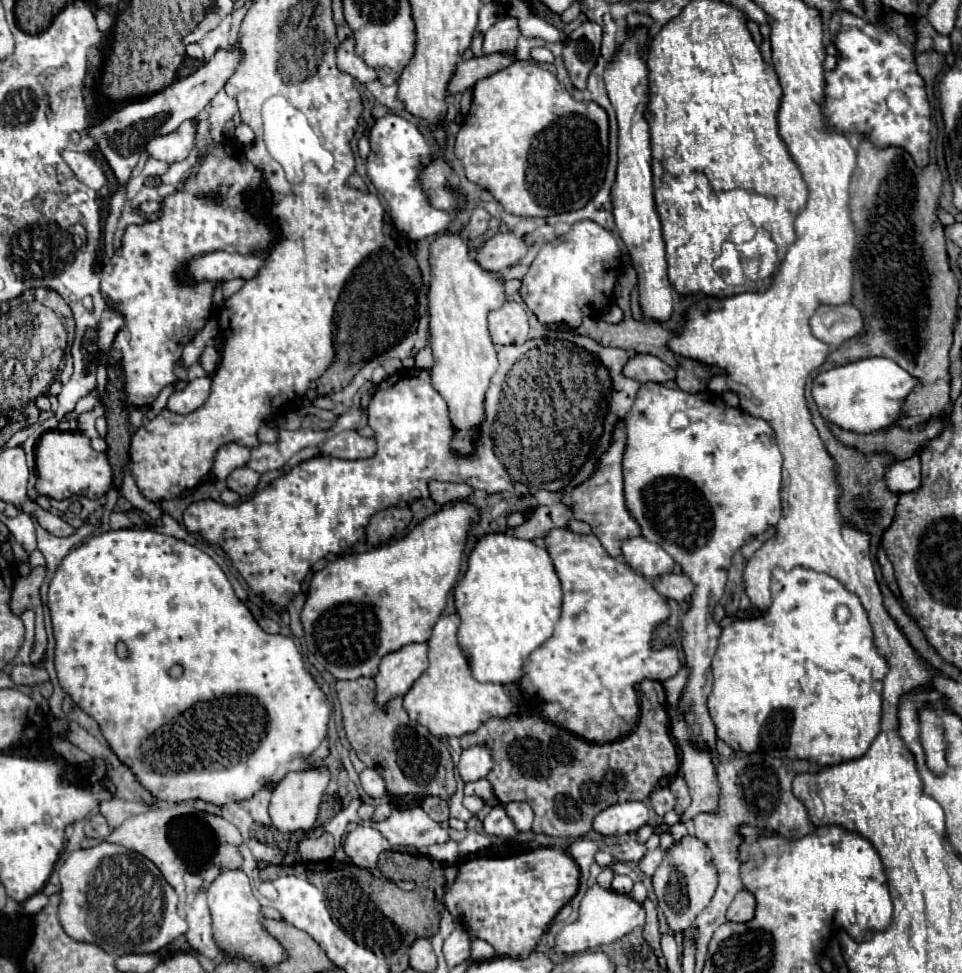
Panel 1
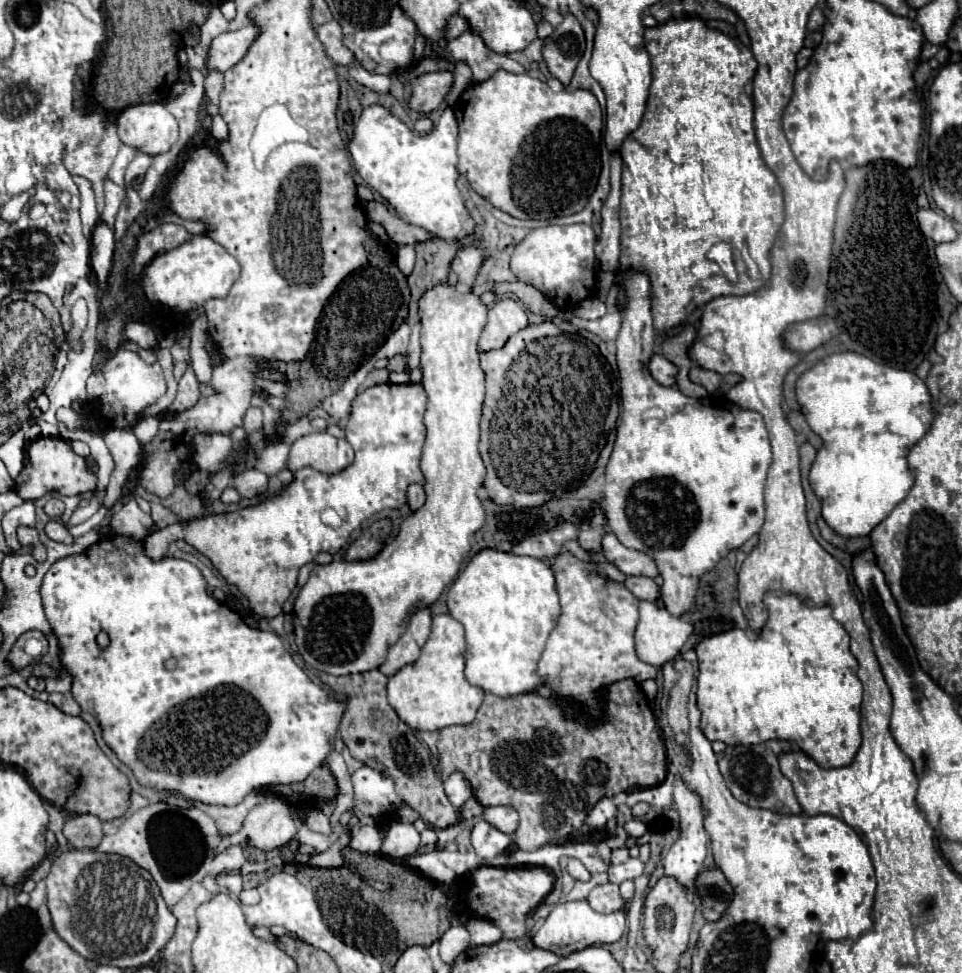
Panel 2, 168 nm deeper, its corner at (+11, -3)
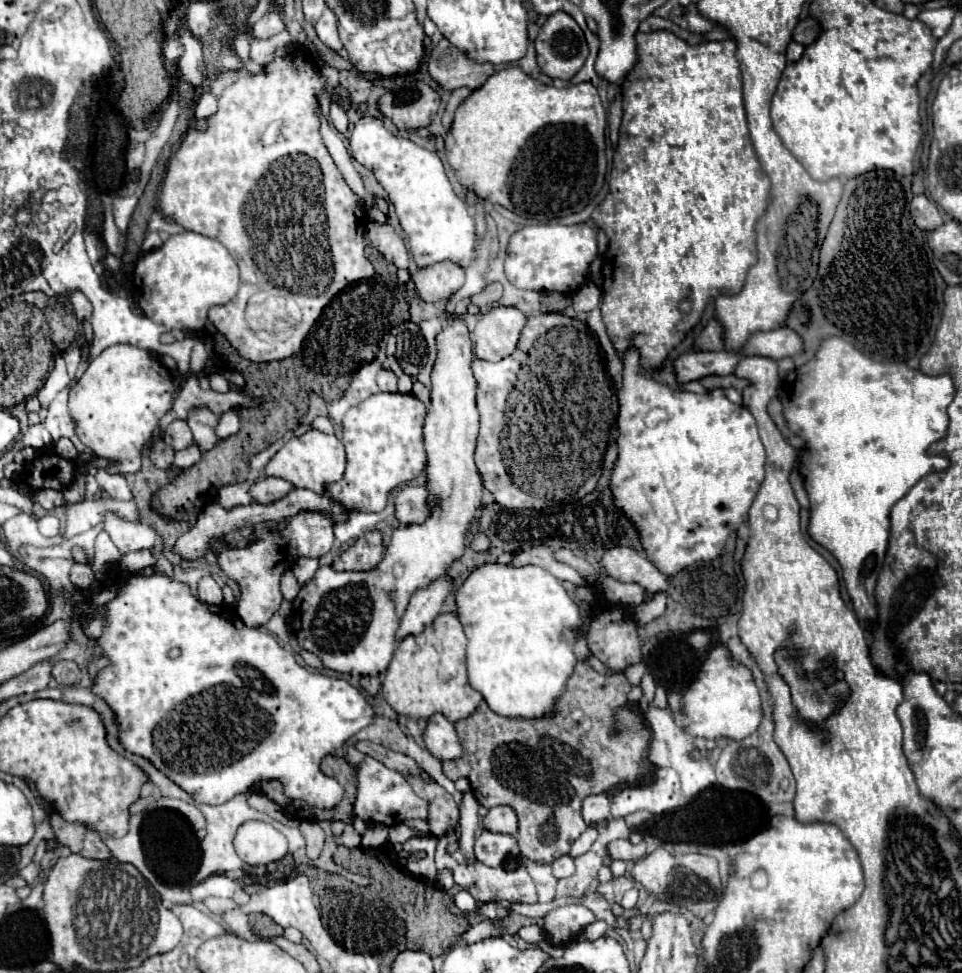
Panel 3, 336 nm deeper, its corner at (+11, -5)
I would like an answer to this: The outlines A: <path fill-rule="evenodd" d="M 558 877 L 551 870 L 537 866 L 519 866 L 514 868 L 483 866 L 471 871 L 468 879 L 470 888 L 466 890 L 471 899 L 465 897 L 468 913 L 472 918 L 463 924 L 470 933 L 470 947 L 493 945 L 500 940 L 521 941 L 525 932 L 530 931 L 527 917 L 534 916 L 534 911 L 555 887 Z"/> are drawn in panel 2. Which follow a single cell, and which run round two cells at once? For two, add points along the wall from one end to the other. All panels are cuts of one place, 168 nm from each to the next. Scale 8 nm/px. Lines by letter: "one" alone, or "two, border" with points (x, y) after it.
A: two, border (472, 918), (491, 922), (500, 931), (502, 939)

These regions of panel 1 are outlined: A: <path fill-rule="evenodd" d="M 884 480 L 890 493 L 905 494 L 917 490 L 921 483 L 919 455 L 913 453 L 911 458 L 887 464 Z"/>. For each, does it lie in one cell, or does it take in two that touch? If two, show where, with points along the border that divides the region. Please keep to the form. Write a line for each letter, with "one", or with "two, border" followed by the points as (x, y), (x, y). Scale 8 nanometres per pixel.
A: one

